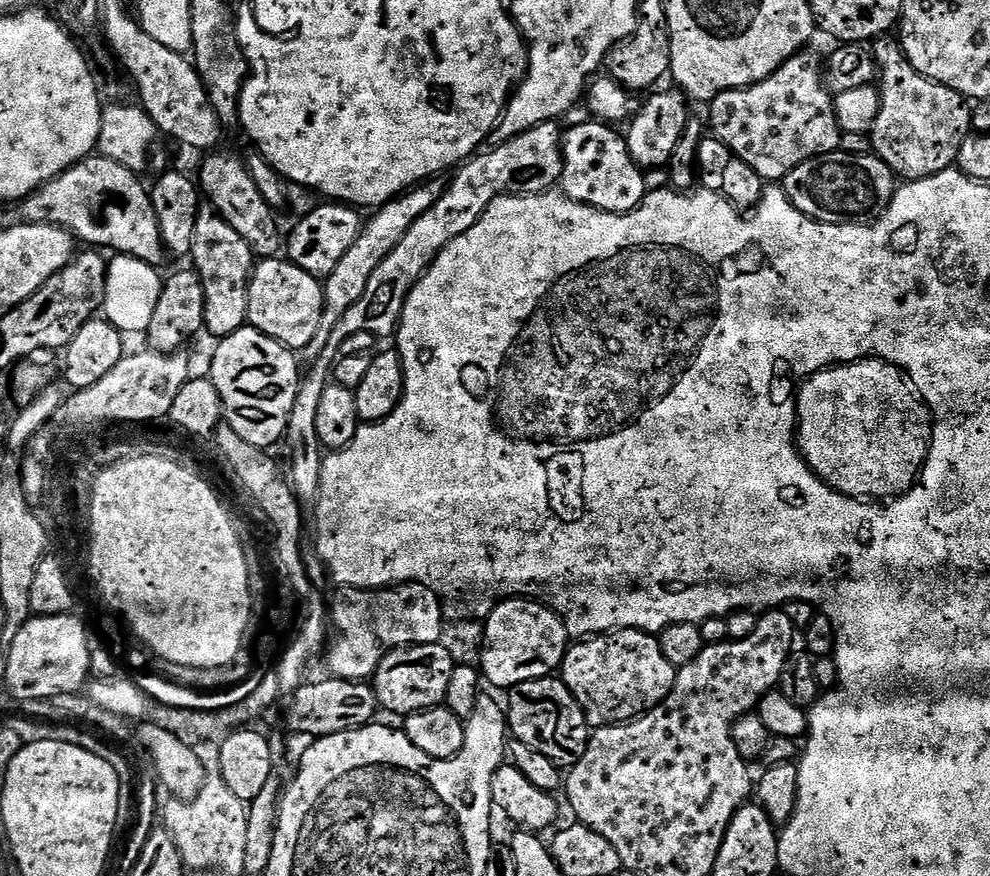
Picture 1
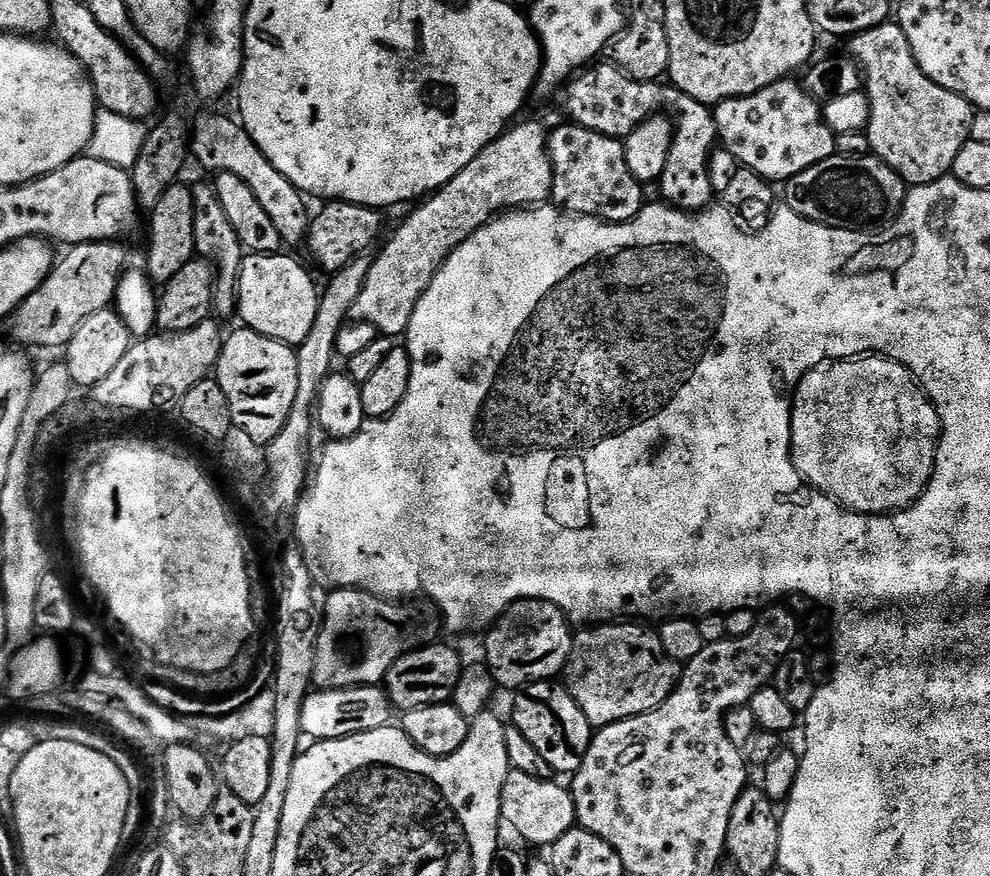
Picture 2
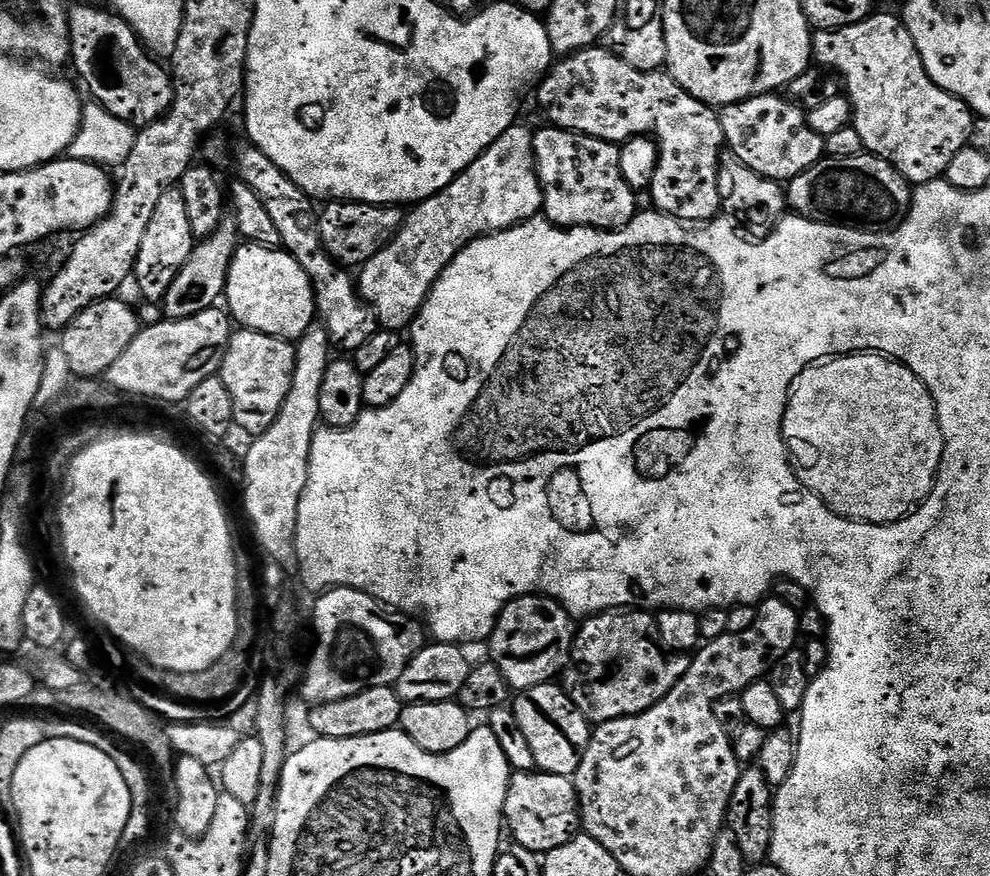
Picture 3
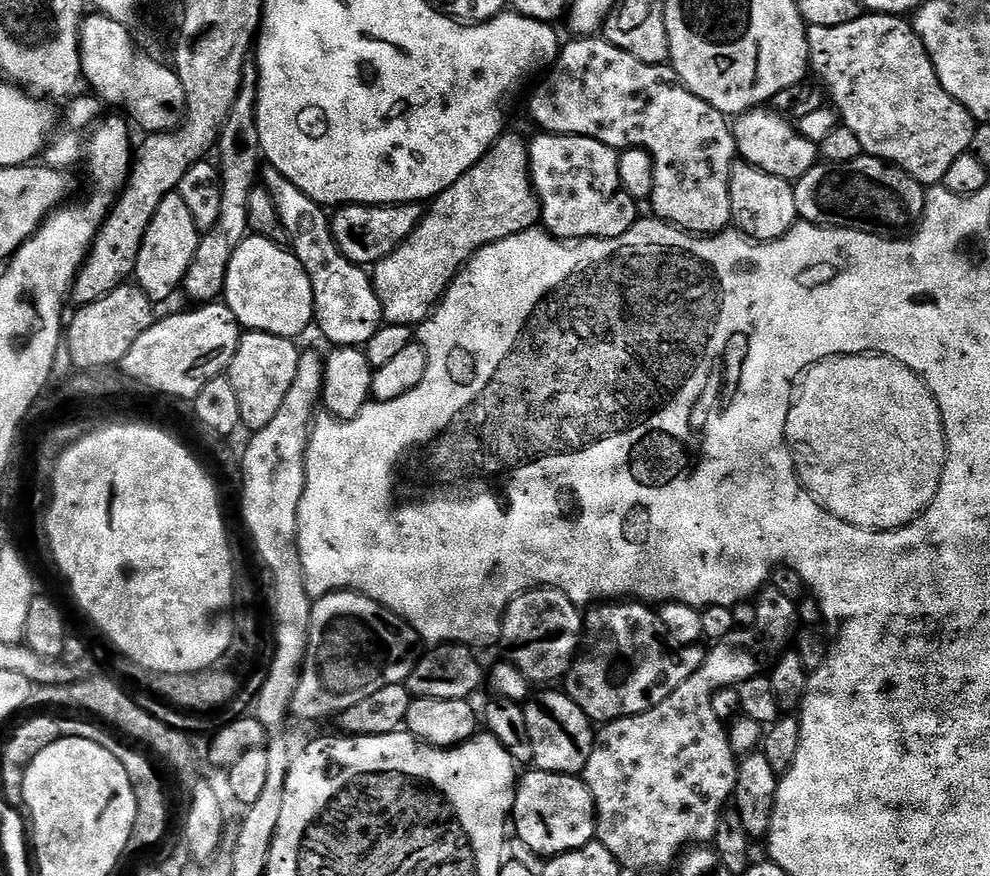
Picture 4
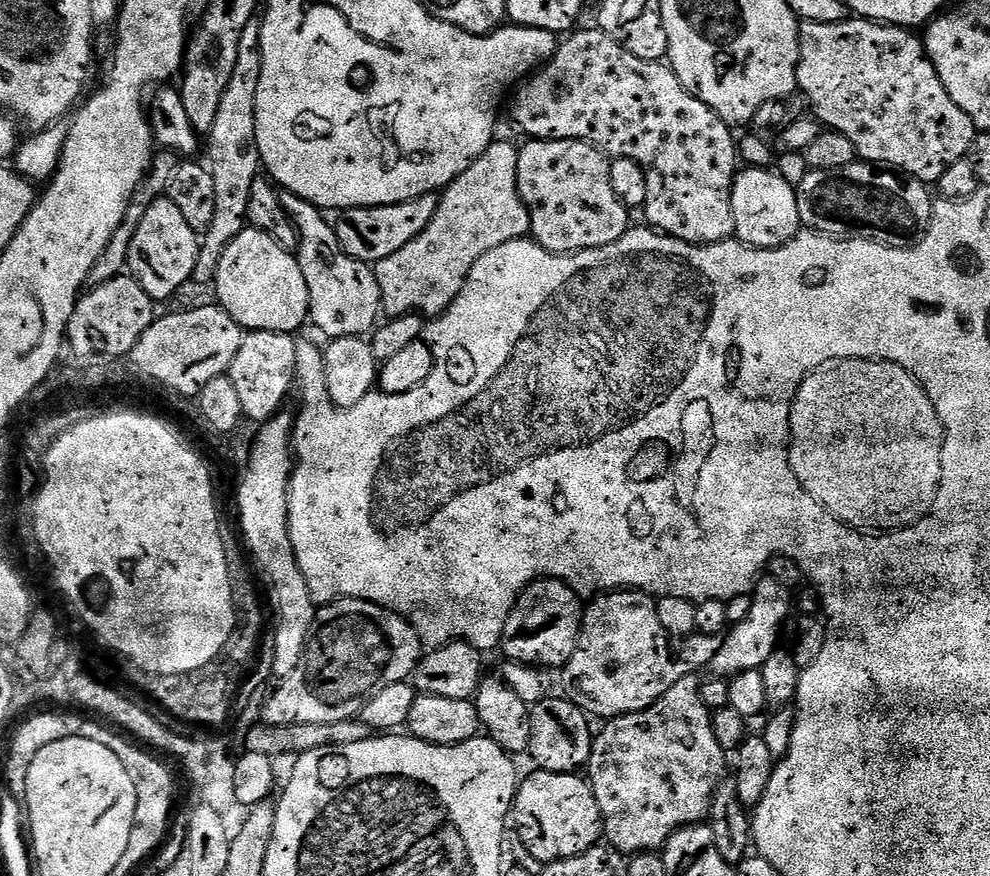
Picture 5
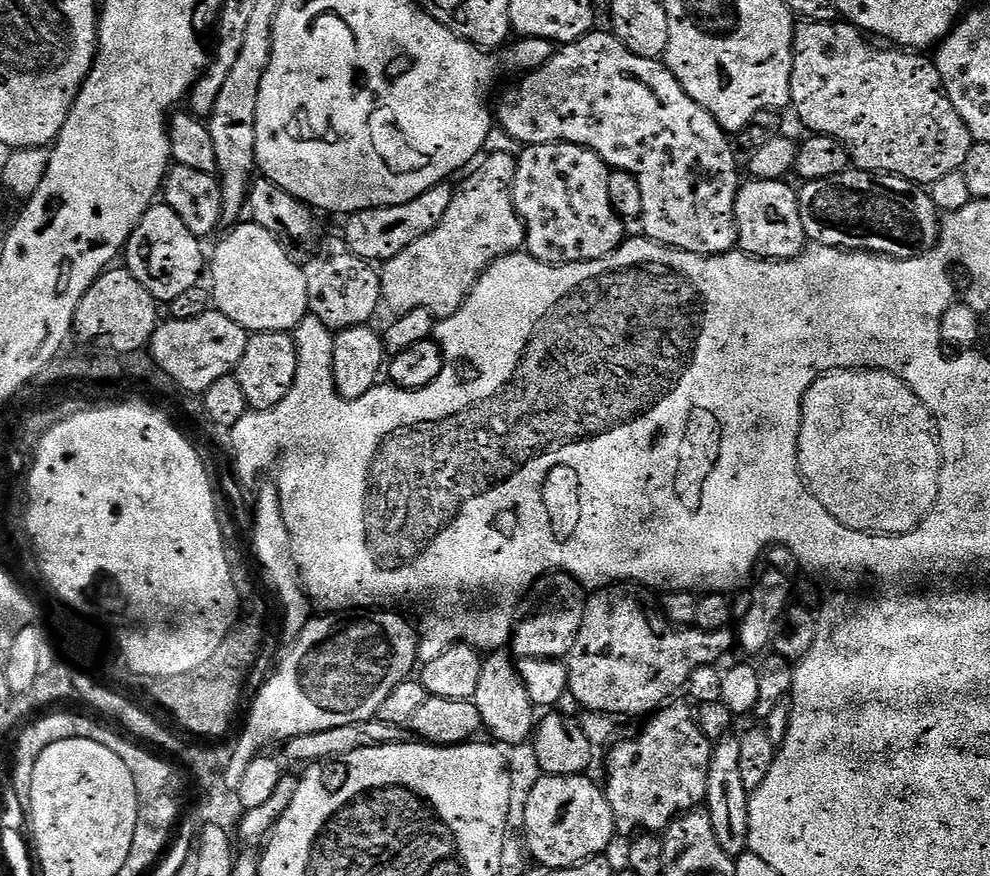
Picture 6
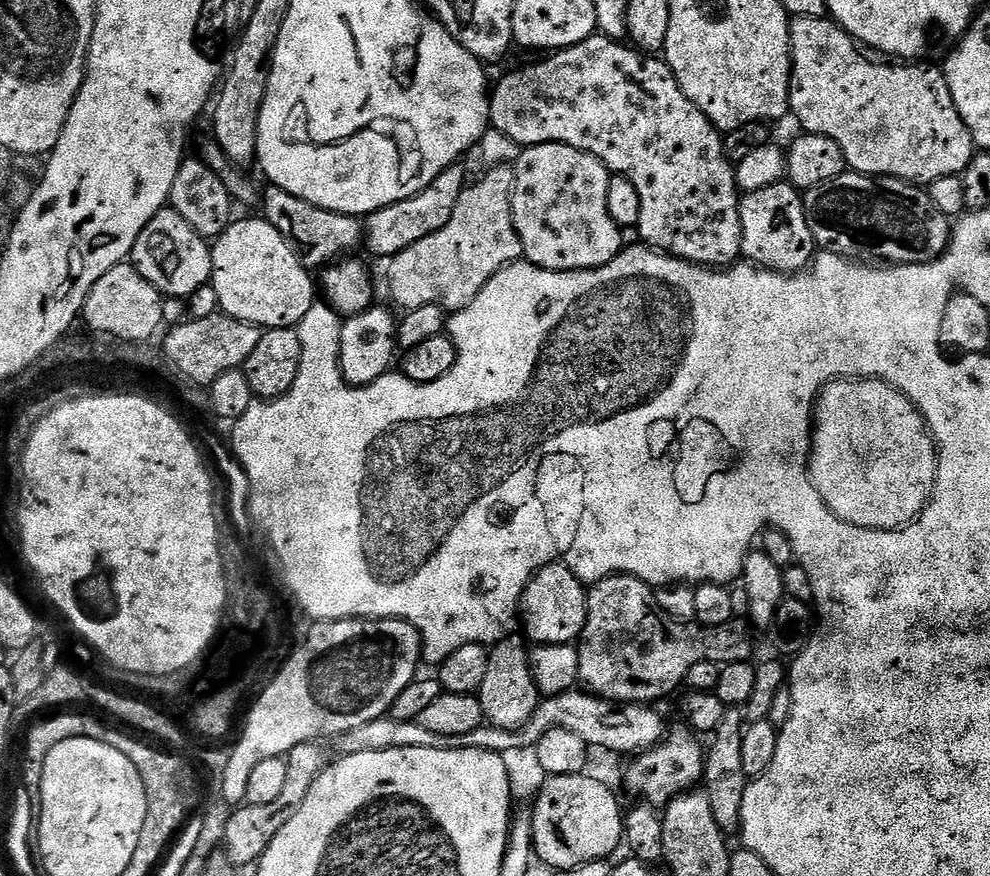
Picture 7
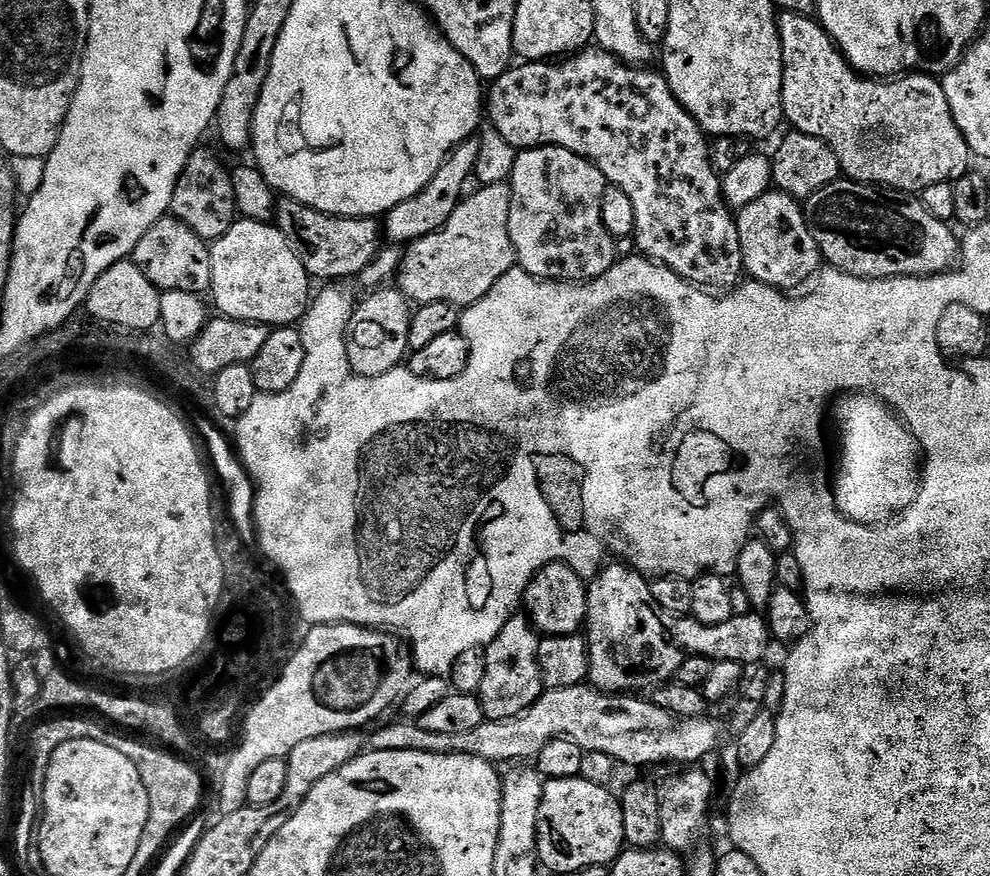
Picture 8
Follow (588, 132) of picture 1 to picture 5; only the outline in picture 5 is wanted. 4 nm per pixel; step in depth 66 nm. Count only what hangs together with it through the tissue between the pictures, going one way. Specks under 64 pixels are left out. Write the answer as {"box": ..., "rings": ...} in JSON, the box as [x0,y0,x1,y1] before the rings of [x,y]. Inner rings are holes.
{"box":[518,140,630,256],"rings":[[[533,140],[520,148],[518,158],[518,188],[530,213],[531,239],[559,256],[585,252],[591,248],[610,246],[618,242],[630,227],[630,209],[614,194],[610,180],[612,160],[601,149],[581,140]]]}

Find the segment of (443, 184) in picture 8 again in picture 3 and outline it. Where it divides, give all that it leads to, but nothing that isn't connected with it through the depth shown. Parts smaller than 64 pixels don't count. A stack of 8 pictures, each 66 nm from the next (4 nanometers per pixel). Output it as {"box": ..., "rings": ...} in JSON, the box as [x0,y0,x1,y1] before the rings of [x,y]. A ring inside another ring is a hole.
{"box":[320,200,405,266],"rings":[[[338,200],[323,205],[320,217],[320,233],[326,250],[341,266],[363,266],[367,260],[374,258],[378,250],[382,250],[395,238],[398,230],[404,225],[405,209],[400,206],[381,206],[379,204],[357,204],[355,200]]]}

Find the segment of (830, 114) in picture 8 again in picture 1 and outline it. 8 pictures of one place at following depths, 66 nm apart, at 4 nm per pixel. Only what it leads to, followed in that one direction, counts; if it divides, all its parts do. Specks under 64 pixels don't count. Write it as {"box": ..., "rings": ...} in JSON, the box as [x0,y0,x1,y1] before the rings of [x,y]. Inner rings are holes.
{"box":[872,38,972,181],"rings":[[[892,38],[875,41],[880,113],[872,131],[872,152],[905,181],[930,178],[953,167],[962,142],[972,132],[972,108],[962,94],[914,70],[899,43]]]}

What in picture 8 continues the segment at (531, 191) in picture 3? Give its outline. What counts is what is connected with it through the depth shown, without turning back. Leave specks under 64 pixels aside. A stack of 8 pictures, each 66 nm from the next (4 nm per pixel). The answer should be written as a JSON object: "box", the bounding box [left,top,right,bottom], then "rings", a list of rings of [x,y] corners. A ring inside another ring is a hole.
{"box":[398,183,517,310],"rings":[[[507,183],[486,185],[463,197],[446,226],[403,249],[398,290],[416,306],[446,302],[463,310],[490,294],[494,282],[514,267],[517,262],[510,242],[510,190]]]}

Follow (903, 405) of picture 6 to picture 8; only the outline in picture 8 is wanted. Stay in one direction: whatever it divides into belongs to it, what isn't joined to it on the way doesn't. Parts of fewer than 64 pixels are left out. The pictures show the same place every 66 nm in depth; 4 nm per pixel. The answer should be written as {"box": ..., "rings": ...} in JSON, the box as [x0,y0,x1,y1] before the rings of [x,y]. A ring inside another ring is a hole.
{"box":[834,394,922,524],"rings":[[[844,394],[835,401],[836,428],[840,431],[840,469],[834,480],[836,506],[840,513],[859,524],[882,524],[905,512],[922,487],[920,443],[912,437],[903,420],[875,398],[853,398]]]}

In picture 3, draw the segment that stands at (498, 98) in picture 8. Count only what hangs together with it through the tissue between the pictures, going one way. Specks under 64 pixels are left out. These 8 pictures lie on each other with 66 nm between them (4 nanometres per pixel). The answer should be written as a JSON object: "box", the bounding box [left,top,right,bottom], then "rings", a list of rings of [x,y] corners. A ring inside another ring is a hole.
{"box":[534,46,726,226],"rings":[[[607,46],[584,48],[557,59],[548,75],[540,81],[534,97],[540,103],[549,125],[581,132],[590,138],[602,138],[617,143],[616,112],[628,112],[624,116],[624,128],[629,137],[651,136],[660,150],[658,166],[652,179],[650,195],[655,211],[664,212],[689,226],[703,226],[721,215],[720,161],[726,152],[719,111],[711,104],[694,98],[667,71],[643,72],[634,70],[630,62],[618,58]]]}

